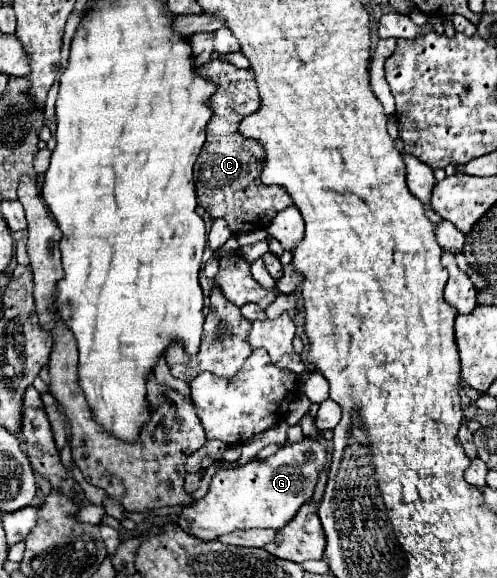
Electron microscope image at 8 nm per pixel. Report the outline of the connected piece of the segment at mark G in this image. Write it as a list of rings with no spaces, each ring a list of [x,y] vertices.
[[[304,438],[298,444],[280,448],[266,460],[250,460],[234,470],[216,470],[208,486],[208,494],[194,506],[182,508],[176,522],[184,532],[200,538],[202,542],[212,542],[236,528],[280,530],[280,526],[292,520],[298,508],[312,498],[318,474],[326,462],[324,456],[324,446],[318,440]]]

